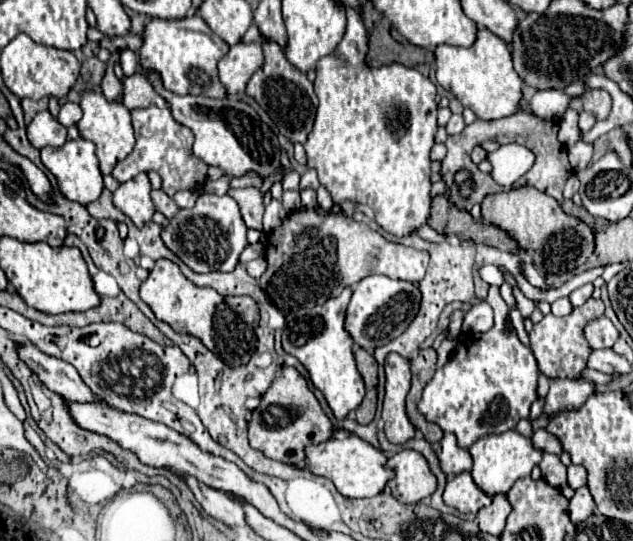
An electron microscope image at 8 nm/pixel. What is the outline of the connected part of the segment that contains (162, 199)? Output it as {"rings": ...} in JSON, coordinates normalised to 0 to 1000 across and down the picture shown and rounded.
{"rings":[[[240,349],[240,353],[237,353],[237,364],[240,364],[246,386],[250,386],[253,394],[262,397],[262,405],[272,405],[272,401],[281,394],[278,375],[275,375],[259,353],[253,353],[253,349]]]}

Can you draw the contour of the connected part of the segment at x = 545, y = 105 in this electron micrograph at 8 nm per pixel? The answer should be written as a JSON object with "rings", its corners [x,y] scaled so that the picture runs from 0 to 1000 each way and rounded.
{"rings":[[[875,165],[844,168],[837,179],[837,201],[844,213],[863,220],[863,224],[882,224],[888,209],[900,198],[900,187],[907,179],[897,179],[894,172],[878,172]]]}

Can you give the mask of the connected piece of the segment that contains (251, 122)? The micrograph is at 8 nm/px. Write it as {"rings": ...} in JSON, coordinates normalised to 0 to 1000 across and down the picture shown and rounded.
{"rings":[[[218,116],[218,131],[240,153],[246,172],[256,183],[262,183],[262,190],[269,194],[272,216],[281,227],[303,238],[303,246],[310,253],[306,287],[316,290],[325,305],[341,305],[357,323],[367,323],[367,327],[379,327],[395,312],[401,312],[414,327],[423,327],[427,320],[436,316],[436,309],[442,305],[439,253],[427,242],[427,235],[420,227],[411,224],[408,209],[395,194],[389,194],[385,187],[376,187],[373,179],[332,183],[322,176],[313,176],[313,179],[278,176],[278,172],[269,172],[265,165],[259,165],[250,135],[227,128],[221,116]]]}

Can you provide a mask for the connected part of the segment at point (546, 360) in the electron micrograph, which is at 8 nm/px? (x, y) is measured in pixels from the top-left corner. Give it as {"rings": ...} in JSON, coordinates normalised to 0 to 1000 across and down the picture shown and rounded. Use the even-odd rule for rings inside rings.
{"rings":[[[929,553],[919,567],[907,567],[900,582],[894,586],[875,586],[872,579],[863,582],[853,597],[847,597],[847,604],[837,612],[837,645],[850,667],[853,686],[875,701],[875,697],[897,697],[897,701],[910,701],[916,693],[916,686],[926,678],[929,656],[932,656],[932,641],[923,627],[923,601],[938,590],[948,586],[954,579],[954,560],[948,553]]]}

